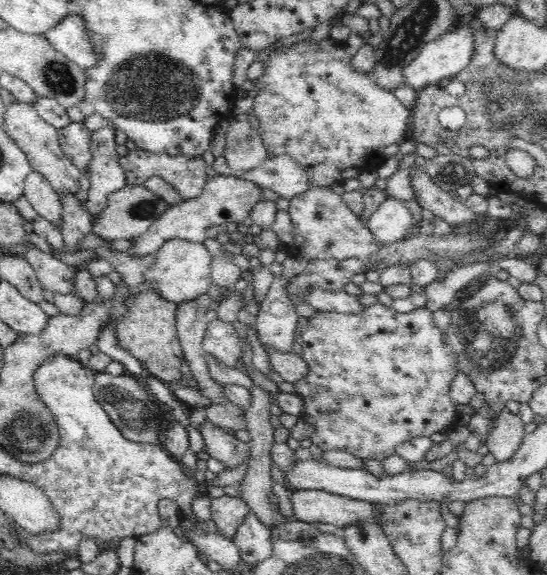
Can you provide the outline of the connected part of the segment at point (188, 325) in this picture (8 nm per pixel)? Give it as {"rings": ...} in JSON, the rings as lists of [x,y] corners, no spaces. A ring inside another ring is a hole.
{"rings":[[[206,293],[202,296],[194,298],[194,300],[187,300],[177,306],[176,312],[176,328],[180,339],[181,347],[184,351],[185,360],[189,363],[188,366],[193,374],[193,378],[198,382],[198,386],[201,388],[201,393],[211,400],[213,404],[224,404],[229,402],[229,398],[225,395],[223,388],[220,384],[216,383],[212,377],[210,377],[210,369],[208,369],[208,363],[206,363],[206,355],[202,348],[202,341],[205,335],[207,324],[217,318],[217,310],[219,304],[214,302]]]}

